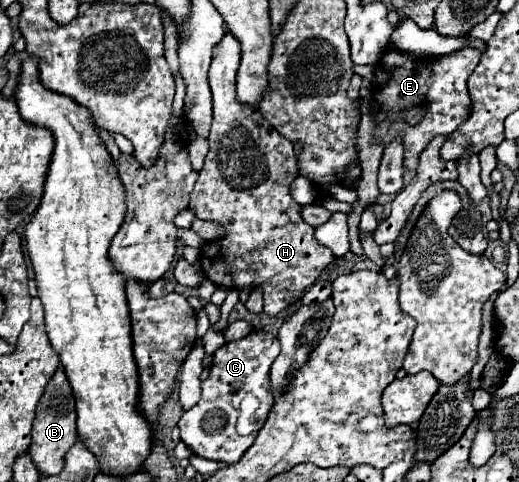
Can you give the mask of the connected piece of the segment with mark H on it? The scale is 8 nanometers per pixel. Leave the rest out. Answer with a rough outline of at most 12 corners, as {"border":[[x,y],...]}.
{"border":[[213,47],[213,125],[189,207],[227,231],[207,279],[277,315],[335,261],[289,195],[293,143],[235,97]]}

